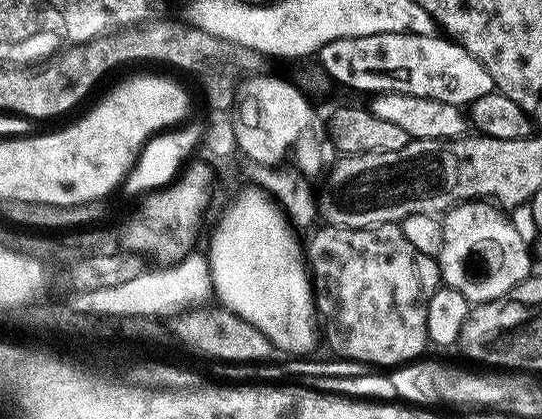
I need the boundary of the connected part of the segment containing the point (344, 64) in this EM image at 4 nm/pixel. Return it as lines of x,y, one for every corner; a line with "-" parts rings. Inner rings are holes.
376,33
372,37
344,37
340,41
328,41
328,45
324,45
320,50
318,50
316,59
320,66
322,66
324,70
326,70
330,74
331,80
333,80
335,84
343,83
344,86
351,87
351,89
354,91
370,91
369,93
385,93
388,91
395,91
396,93
400,93
401,95
411,95
412,97
428,97
432,101
444,101
445,103
451,103
452,105
456,105
457,107
465,108
467,105
475,103
480,97
484,97
489,91
495,90
494,81
488,73
488,69
484,67
481,61
476,57
472,57
472,53
468,53
468,49
464,49
460,42
455,41
450,37
444,37
446,39
441,39
440,35
441,34
438,33
435,33
433,35
409,35
408,33

